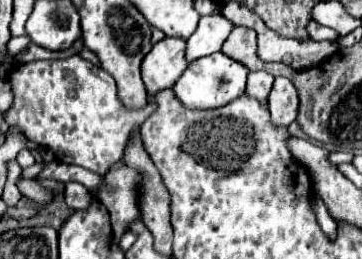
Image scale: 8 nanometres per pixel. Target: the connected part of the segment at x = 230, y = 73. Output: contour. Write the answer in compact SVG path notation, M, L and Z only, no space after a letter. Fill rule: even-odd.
M215 52L211 56L199 58L187 66L183 76L175 82L173 92L187 108L221 108L229 104L231 100L245 94L245 82L247 82L249 70L243 64L237 64L237 60L225 56L223 52Z

